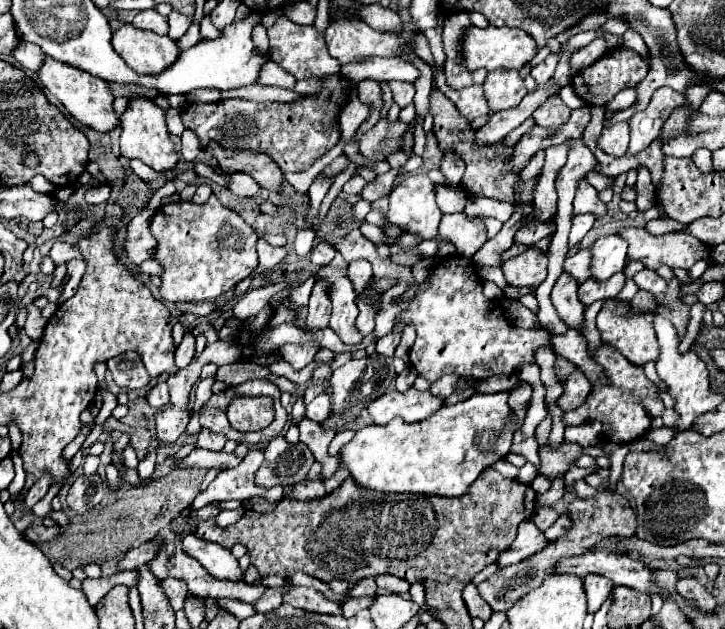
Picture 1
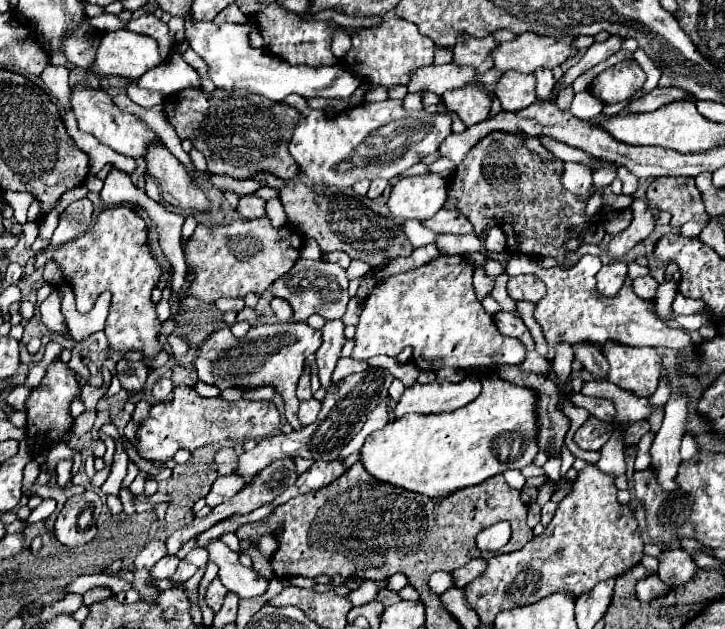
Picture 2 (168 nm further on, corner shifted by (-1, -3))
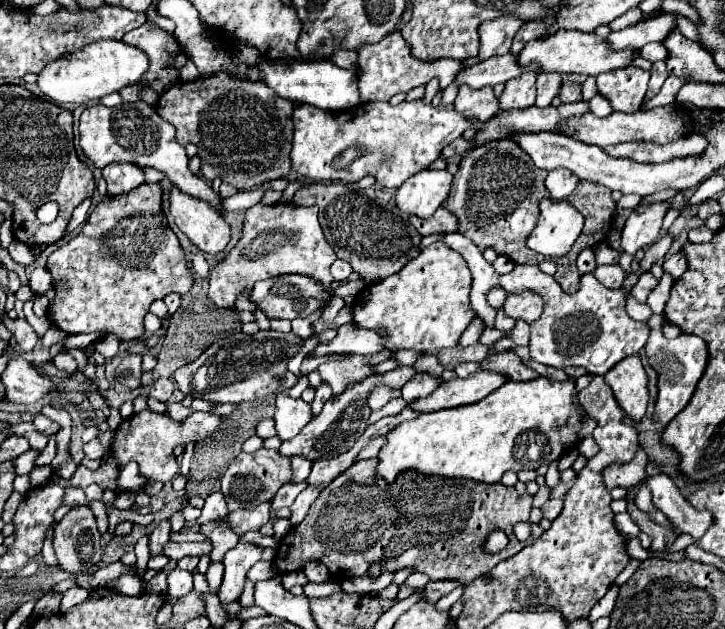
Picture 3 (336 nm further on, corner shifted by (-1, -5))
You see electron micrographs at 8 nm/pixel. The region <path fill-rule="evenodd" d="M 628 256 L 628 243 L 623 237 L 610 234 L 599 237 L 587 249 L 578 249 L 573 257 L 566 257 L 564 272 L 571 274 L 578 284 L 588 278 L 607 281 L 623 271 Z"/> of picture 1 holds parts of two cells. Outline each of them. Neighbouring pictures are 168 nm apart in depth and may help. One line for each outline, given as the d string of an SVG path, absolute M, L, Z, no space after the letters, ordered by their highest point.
M617 234L599 237L588 249L590 251L590 280L607 281L626 267L628 243Z
M578 249L573 257L566 257L563 264L564 272L571 274L578 284L590 278L590 251Z

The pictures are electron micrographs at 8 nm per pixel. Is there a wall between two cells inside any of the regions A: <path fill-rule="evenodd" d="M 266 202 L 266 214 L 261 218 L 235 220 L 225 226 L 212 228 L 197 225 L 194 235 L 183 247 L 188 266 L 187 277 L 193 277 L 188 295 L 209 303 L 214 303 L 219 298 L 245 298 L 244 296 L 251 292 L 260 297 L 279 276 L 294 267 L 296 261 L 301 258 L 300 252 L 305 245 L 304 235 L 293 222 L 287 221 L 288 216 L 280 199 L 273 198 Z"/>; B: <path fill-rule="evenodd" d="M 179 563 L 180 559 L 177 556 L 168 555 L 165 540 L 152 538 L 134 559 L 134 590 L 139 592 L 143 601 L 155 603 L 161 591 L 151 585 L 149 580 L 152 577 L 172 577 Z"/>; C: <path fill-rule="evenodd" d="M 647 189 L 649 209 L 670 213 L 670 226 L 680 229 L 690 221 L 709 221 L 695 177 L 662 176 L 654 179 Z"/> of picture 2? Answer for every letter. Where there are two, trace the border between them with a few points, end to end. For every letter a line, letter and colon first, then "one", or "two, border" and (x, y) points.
A: two, border (265, 214), (275, 227), (287, 221)
B: two, border (167, 555), (164, 555), (150, 569), (151, 577)
C: one

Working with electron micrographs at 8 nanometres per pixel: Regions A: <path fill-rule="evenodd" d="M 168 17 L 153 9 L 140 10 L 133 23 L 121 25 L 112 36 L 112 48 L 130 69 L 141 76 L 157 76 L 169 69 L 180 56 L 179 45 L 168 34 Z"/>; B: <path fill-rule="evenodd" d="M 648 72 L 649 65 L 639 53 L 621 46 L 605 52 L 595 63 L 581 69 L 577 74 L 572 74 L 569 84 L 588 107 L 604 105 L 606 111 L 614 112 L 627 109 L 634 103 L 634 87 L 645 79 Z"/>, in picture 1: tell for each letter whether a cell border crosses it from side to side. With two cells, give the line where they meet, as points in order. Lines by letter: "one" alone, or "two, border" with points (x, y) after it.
A: two, border (129, 23), (137, 28), (148, 29), (158, 34), (167, 34)
B: two, border (633, 88), (623, 88), (604, 105)

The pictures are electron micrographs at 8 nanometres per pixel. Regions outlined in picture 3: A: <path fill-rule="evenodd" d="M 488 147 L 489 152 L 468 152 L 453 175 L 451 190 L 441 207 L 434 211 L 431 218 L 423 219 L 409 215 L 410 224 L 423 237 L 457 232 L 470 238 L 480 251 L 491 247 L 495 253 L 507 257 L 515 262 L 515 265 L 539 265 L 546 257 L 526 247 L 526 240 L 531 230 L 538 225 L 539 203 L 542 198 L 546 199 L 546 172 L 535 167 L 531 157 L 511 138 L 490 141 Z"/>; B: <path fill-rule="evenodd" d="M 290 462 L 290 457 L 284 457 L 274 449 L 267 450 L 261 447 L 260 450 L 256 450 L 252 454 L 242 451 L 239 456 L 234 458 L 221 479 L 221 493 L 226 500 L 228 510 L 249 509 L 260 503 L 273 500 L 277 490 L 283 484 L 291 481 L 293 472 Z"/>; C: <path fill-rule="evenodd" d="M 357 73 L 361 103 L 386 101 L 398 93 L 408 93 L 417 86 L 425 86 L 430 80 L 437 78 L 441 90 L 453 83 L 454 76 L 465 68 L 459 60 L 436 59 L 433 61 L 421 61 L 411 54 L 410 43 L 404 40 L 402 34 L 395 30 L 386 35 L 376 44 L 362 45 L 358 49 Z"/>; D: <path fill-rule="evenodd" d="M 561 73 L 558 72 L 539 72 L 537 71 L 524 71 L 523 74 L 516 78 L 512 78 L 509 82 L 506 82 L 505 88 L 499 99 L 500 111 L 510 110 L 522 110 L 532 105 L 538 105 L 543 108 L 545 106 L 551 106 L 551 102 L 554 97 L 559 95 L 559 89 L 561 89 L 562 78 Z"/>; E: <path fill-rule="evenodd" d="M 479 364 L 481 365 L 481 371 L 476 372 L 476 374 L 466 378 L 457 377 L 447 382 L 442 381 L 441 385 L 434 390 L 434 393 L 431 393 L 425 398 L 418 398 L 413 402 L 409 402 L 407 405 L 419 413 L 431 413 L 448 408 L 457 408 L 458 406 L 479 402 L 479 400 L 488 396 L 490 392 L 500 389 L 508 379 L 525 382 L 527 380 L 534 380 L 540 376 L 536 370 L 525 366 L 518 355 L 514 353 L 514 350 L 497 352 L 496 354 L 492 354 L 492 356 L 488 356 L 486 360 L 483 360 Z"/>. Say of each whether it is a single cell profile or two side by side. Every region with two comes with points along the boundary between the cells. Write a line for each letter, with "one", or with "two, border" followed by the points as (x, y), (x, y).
A: two, border (441, 207), (445, 207), (457, 218), (457, 231)
B: one
C: one
D: two, border (537, 73), (536, 89), (535, 104)
E: two, border (481, 369), (501, 373), (509, 378)

